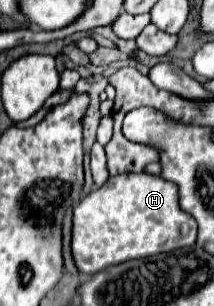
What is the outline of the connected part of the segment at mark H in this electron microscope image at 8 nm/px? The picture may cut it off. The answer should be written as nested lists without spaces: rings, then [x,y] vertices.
[[[121,173],[91,191],[73,209],[73,257],[81,273],[99,273],[131,259],[167,253],[197,241],[197,223],[181,211],[177,185],[151,173]]]

